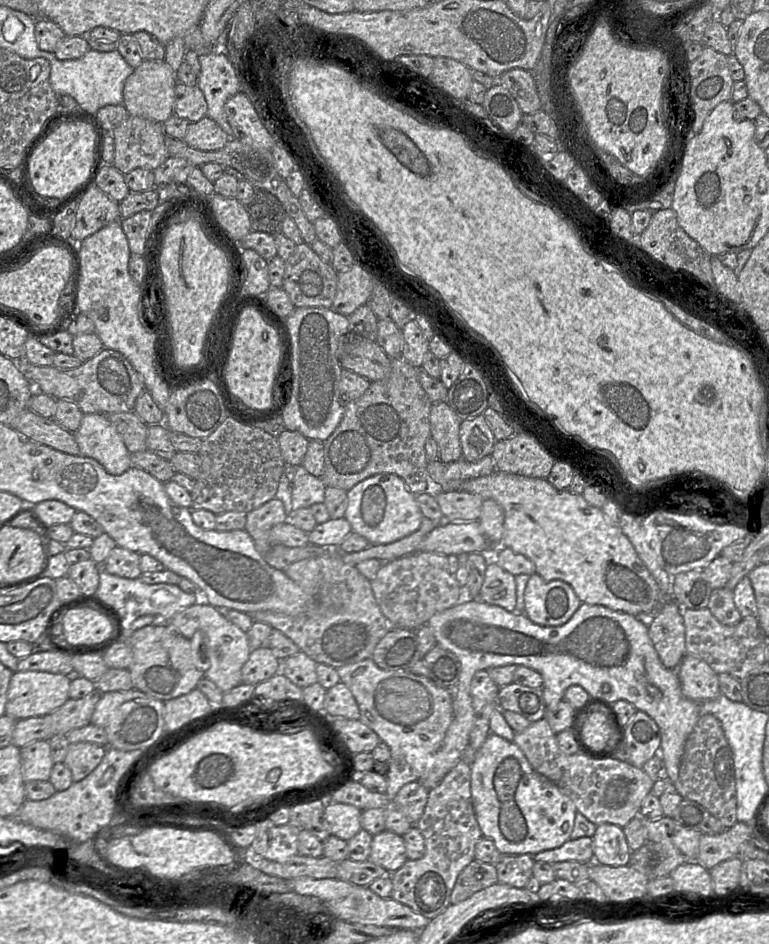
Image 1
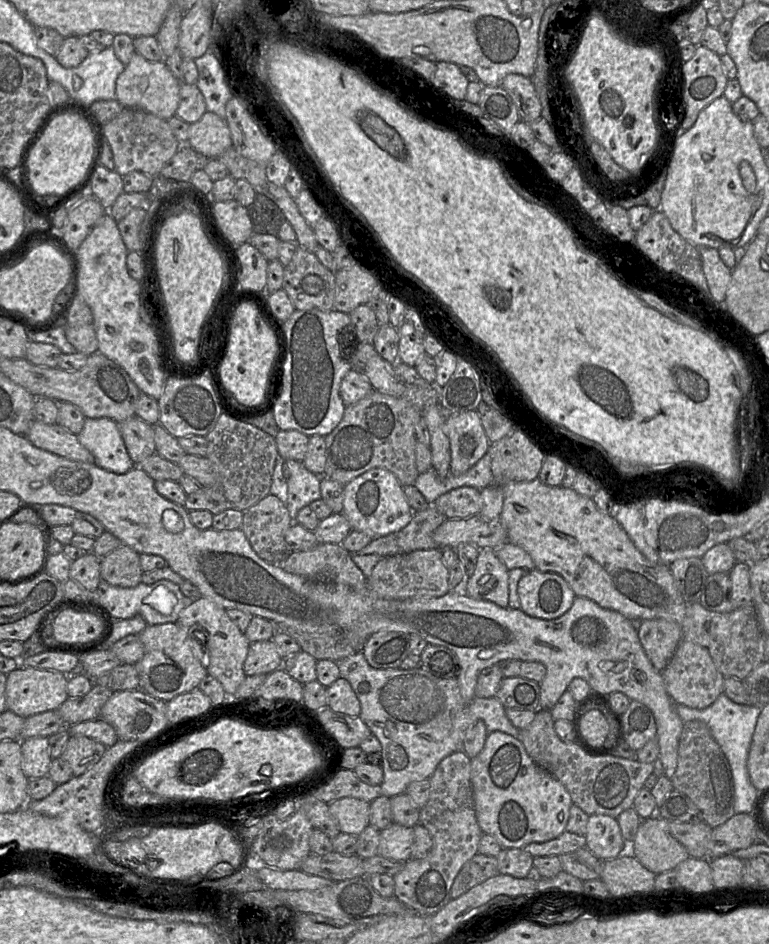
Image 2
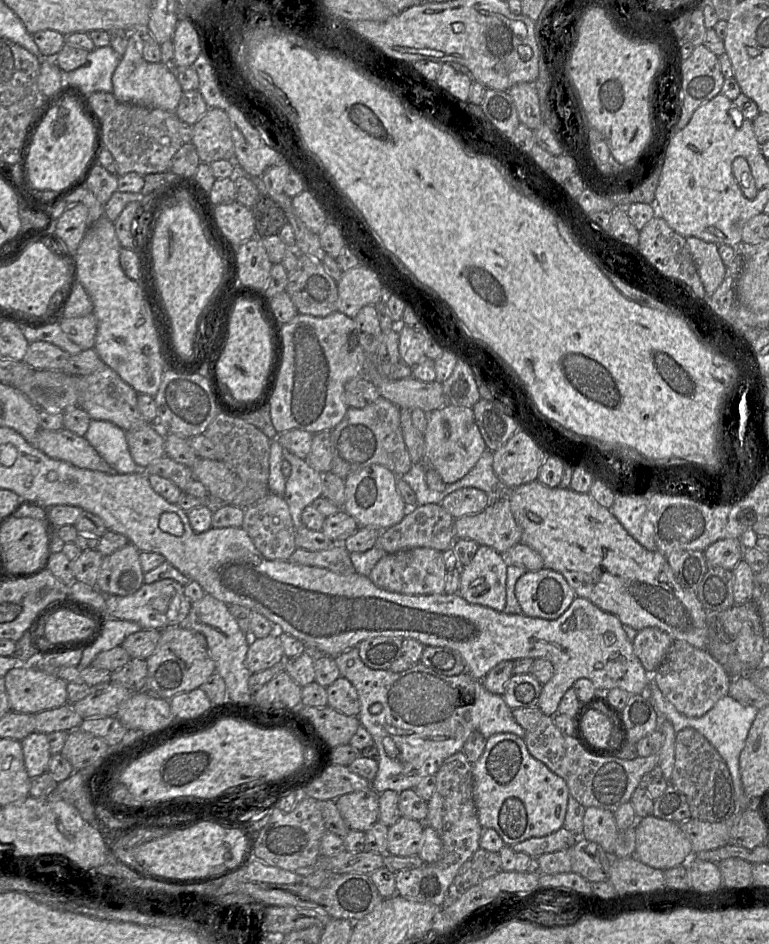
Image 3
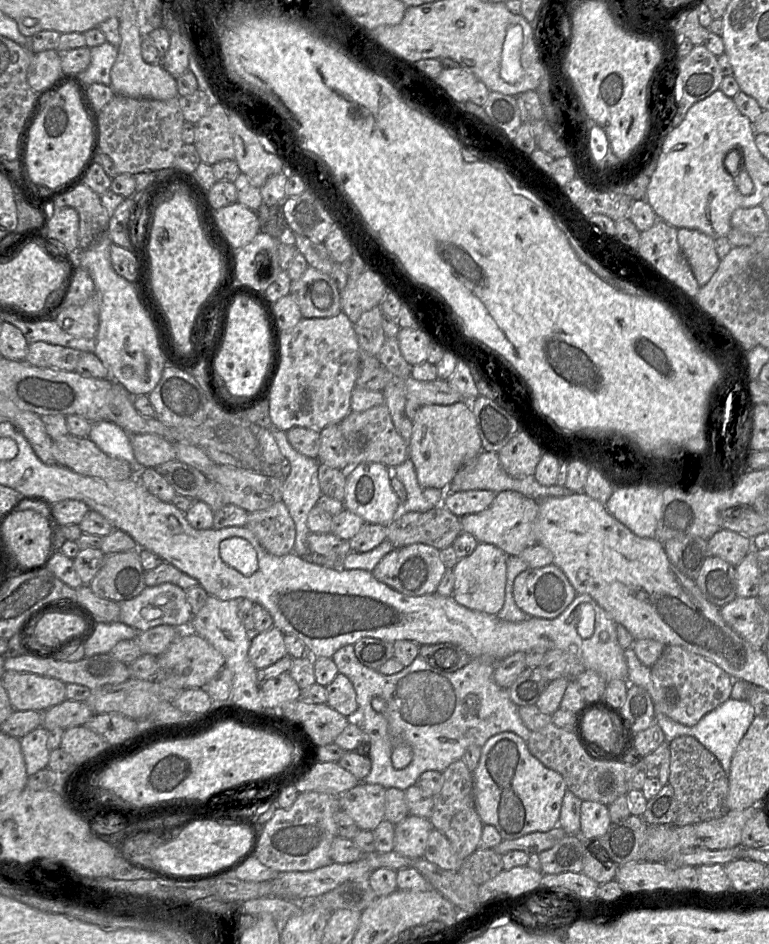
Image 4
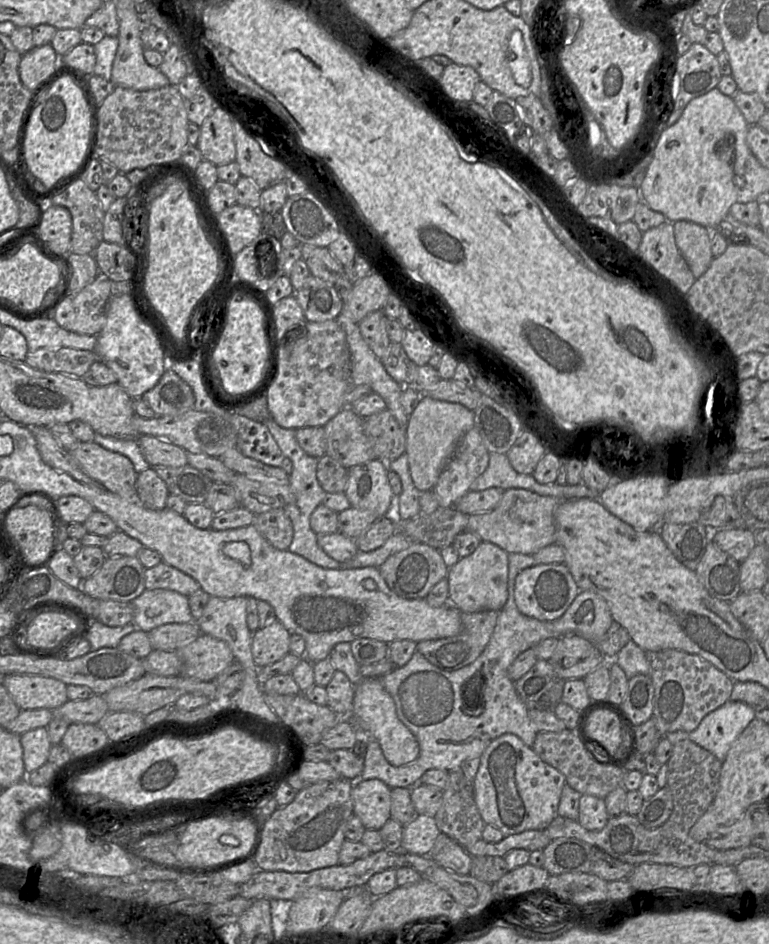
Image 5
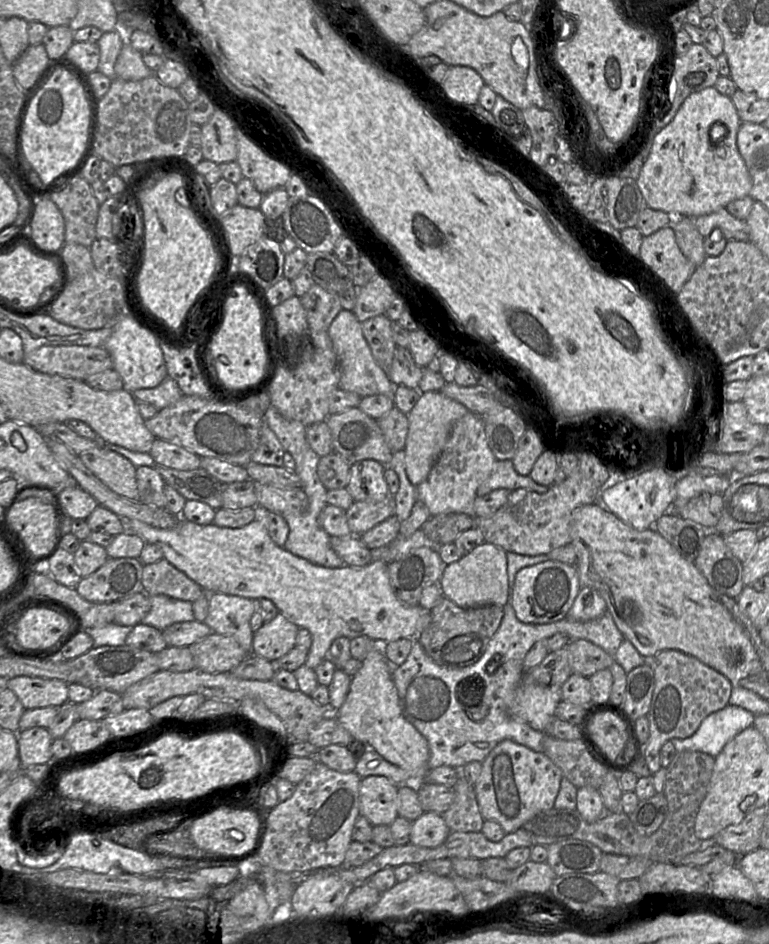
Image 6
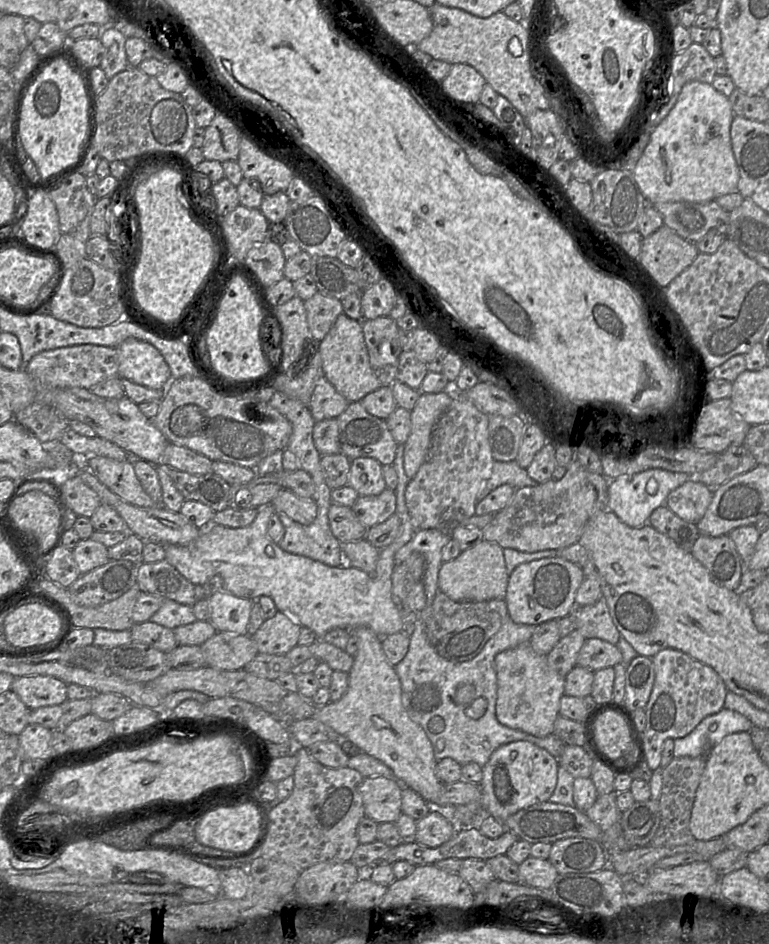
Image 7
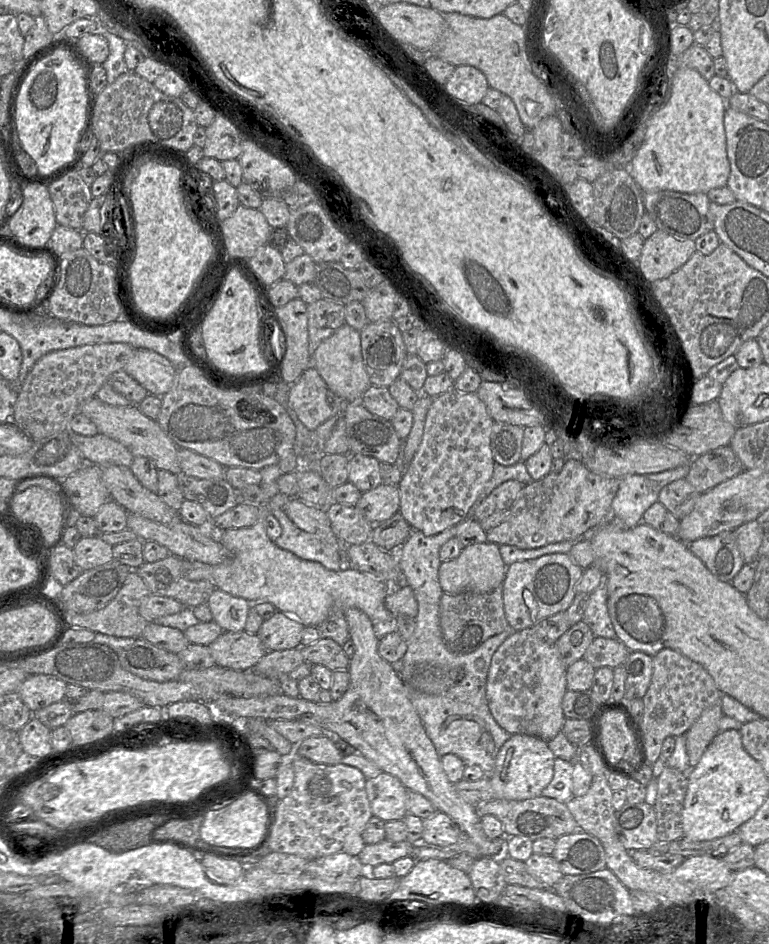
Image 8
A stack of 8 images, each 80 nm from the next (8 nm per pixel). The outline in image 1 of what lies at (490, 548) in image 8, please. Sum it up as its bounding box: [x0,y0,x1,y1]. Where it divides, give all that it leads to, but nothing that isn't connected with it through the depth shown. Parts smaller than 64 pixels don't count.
[478,560,515,612]

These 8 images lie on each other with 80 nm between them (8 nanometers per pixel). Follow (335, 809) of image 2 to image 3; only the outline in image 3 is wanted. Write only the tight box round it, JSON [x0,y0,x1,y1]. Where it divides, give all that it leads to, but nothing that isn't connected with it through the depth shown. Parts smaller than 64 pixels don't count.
[335,787,379,832]

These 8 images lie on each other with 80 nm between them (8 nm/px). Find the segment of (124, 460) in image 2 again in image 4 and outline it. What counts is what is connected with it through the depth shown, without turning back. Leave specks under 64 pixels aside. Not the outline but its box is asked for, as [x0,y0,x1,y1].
[88,421,145,477]

